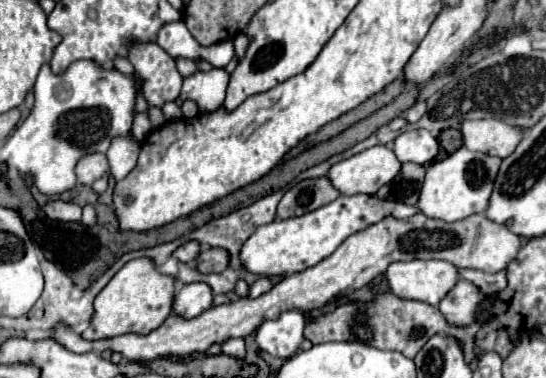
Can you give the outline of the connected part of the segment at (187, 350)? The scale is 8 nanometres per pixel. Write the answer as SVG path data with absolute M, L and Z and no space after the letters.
M415 214L407 220L395 220L385 218L379 224L373 224L365 228L363 232L357 232L349 236L329 258L321 260L317 266L307 268L303 272L285 276L279 284L275 284L269 292L265 292L259 298L239 298L229 304L211 306L197 318L183 318L179 314L171 314L157 330L149 334L123 334L107 340L89 342L83 340L81 334L71 332L69 326L57 324L53 328L51 338L65 346L69 352L85 354L85 352L119 352L123 360L129 362L151 362L155 358L171 356L187 356L193 352L205 352L211 344L221 344L229 338L247 338L253 334L263 320L277 320L281 312L297 310L297 312L309 312L315 308L323 308L329 302L335 302L337 298L349 296L355 290L369 284L373 278L385 274L387 266L393 262L405 262L405 260L429 260L439 258L455 264L457 268L475 268L483 272L499 272L507 268L507 264L517 256L521 248L521 238L515 236L505 224L495 224L493 220L487 220L485 214L471 214L457 222L443 222L435 220L423 214Z

